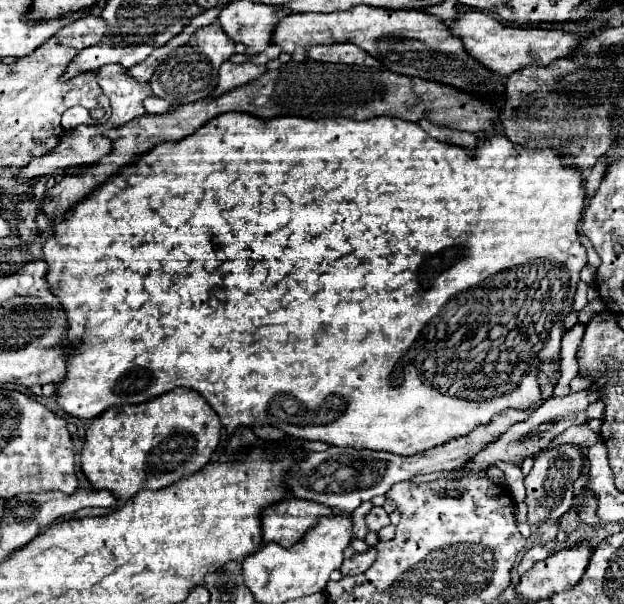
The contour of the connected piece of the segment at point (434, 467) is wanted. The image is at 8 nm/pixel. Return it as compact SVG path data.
M505 411L505 415L497 415L489 427L477 427L477 431L471 431L467 437L451 439L449 443L435 447L433 451L427 451L423 455L393 455L387 451L369 451L369 449L351 449L351 447L329 447L323 453L309 453L303 463L291 469L289 477L285 479L285 487L291 495L299 499L309 499L315 503L323 503L327 507L339 507L343 513L355 511L363 501L369 501L375 495L385 495L395 483L407 481L415 475L425 473L439 473L461 467L469 455L475 455L485 447L485 443L491 443L491 439L497 439L501 431L505 431L509 425L527 419L531 411Z

